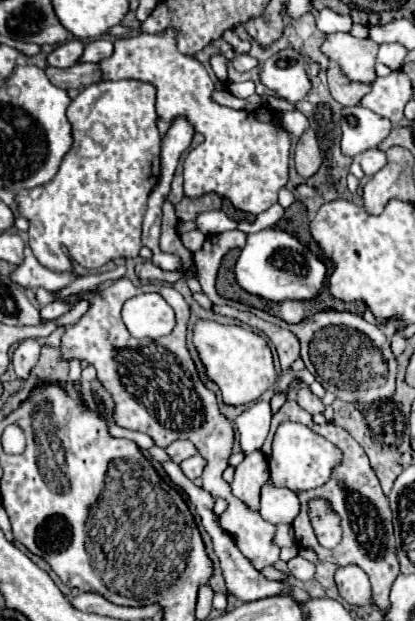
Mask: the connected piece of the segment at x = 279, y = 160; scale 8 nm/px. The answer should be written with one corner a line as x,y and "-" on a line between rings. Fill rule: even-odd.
139,34
131,38
119,38
115,40
115,52
113,56
99,62
103,70
105,80
121,80
121,78
135,78
143,82
151,82
157,88
157,114
163,120
173,120
175,116
187,116
187,120
193,124
195,132
201,132
205,136
205,142
199,144
199,148
191,150
185,158
185,196
189,198
201,198
205,194
217,194
219,198
229,198
229,202
243,212
249,214
261,214
263,210
271,208
277,202
277,192
287,184
289,180
289,150
291,150
291,138
289,132
279,122
279,112
271,112
271,122
257,120
255,112
247,110
235,110
229,106
221,106
213,100
213,84
205,66
191,56
185,56
175,46
175,34

